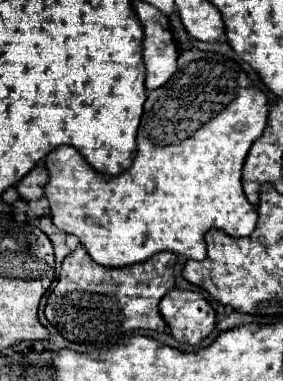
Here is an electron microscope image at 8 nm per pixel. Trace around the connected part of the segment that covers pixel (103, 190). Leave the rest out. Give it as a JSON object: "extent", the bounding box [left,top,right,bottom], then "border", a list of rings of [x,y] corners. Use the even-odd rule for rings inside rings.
{"extent":[44,51,266,267],"border":[[[182,51],[174,77],[170,77],[166,85],[148,93],[136,137],[138,153],[128,171],[116,177],[96,177],[94,169],[90,169],[82,155],[68,145],[56,147],[46,155],[50,181],[46,183],[44,195],[50,203],[52,223],[64,233],[76,235],[88,255],[104,267],[142,263],[160,251],[172,251],[202,261],[206,257],[204,235],[210,229],[220,229],[230,237],[248,237],[256,227],[258,213],[248,203],[240,177],[244,157],[252,143],[262,135],[266,121],[266,95],[234,61],[218,53]]]}

